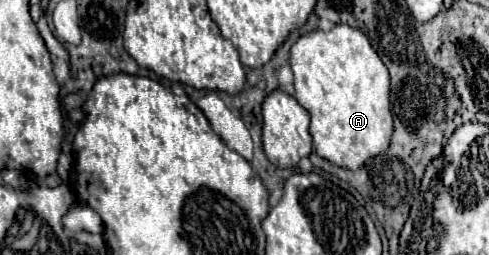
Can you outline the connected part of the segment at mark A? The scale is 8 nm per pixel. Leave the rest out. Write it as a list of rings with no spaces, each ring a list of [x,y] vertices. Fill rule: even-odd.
[[[335,25],[331,31],[311,31],[297,39],[291,49],[291,69],[295,75],[295,99],[311,115],[311,135],[315,153],[329,163],[355,171],[369,159],[385,153],[393,135],[393,115],[389,99],[389,71],[371,47],[369,39],[349,25]]]

